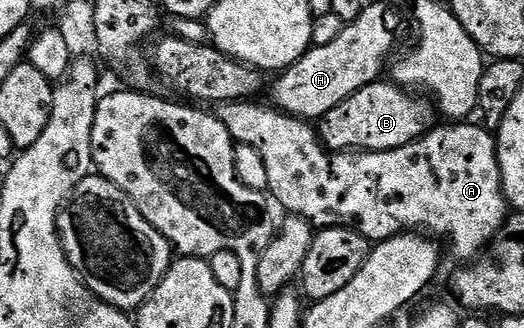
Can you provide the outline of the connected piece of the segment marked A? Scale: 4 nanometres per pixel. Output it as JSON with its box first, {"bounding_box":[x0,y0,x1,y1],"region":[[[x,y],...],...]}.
{"bounding_box":[215,99,507,263],"region":[[[250,99],[218,105],[215,116],[227,127],[234,142],[247,143],[259,151],[267,166],[268,192],[271,197],[273,193],[272,200],[277,200],[286,214],[301,217],[321,229],[355,229],[371,243],[398,237],[406,231],[420,231],[430,238],[449,241],[450,251],[461,263],[480,258],[505,225],[507,202],[501,186],[497,139],[480,123],[441,123],[401,149],[378,153],[341,151],[336,154],[337,165],[333,165],[330,150],[308,120],[283,113],[272,104],[257,103]]]}

